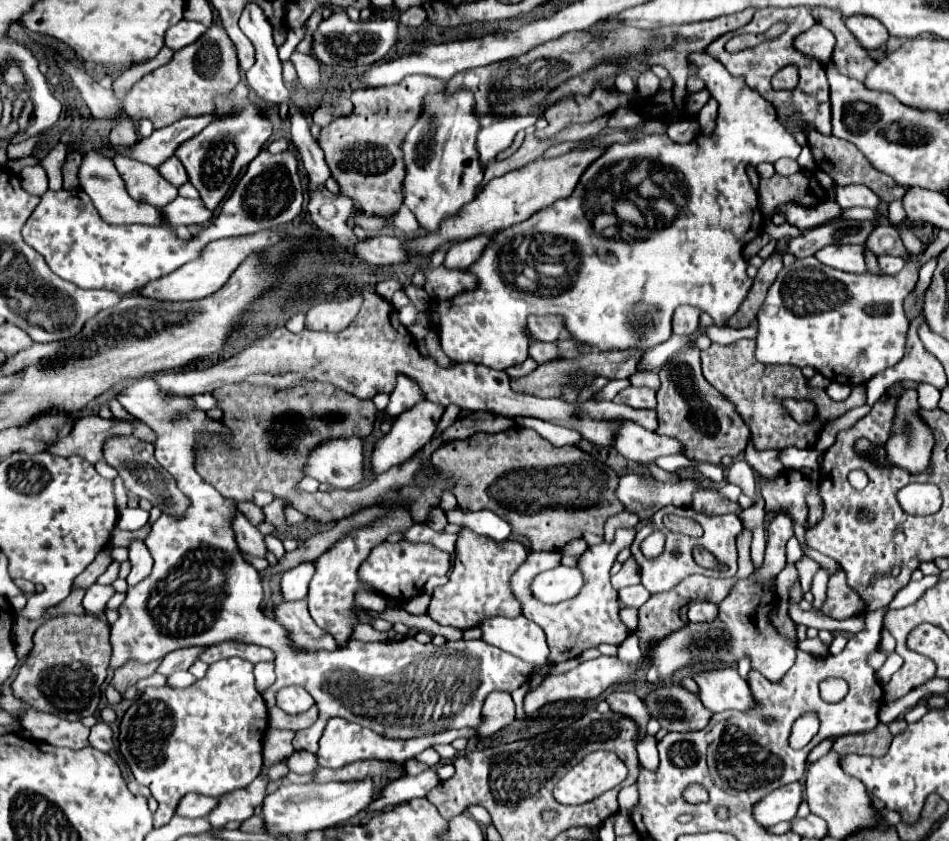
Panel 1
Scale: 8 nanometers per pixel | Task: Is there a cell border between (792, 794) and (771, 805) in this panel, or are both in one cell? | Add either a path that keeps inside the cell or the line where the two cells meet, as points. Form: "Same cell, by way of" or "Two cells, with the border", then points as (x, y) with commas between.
Same cell, by way of (781, 800)

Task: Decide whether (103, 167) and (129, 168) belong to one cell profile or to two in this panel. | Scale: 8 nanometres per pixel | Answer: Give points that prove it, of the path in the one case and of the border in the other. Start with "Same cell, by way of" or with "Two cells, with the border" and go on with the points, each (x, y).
Two cells, with the border (112, 159), (117, 171), (124, 179), (129, 195), (138, 202), (148, 203), (153, 205), (153, 207), (160, 208)

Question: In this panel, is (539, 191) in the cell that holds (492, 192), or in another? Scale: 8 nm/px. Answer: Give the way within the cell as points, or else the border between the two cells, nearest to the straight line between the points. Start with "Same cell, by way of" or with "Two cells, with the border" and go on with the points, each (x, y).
Same cell, by way of (515, 183)

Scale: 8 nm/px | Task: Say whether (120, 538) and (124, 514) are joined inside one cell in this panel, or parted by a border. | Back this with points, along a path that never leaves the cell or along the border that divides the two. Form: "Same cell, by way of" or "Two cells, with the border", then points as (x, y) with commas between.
Two cells, with the border (116, 526), (127, 531), (138, 531), (141, 530), (141, 527), (144, 527), (146, 524), (149, 523)

